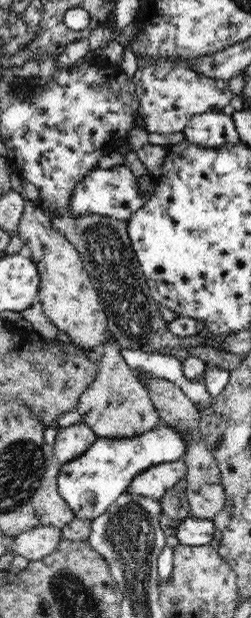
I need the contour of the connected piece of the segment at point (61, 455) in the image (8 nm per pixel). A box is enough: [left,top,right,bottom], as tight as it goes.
[52,422,97,463]

